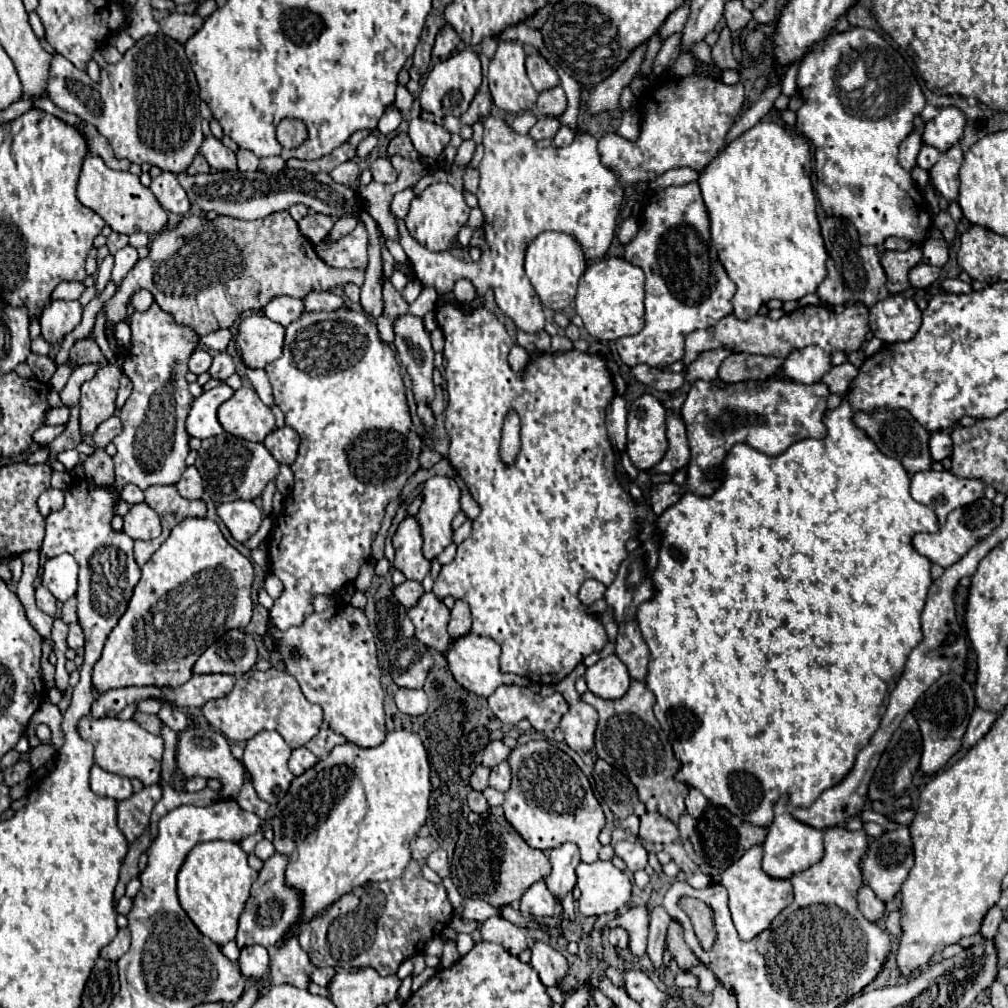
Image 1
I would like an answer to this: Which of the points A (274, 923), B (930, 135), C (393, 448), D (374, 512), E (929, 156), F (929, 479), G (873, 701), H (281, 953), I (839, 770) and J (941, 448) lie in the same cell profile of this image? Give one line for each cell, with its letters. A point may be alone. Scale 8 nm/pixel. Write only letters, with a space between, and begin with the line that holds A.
A
B
C D
E
F
G I
H
J

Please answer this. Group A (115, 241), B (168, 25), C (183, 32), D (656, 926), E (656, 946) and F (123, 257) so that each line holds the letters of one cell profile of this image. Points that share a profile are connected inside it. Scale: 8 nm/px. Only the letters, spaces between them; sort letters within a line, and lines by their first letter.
A
B C
D E
F

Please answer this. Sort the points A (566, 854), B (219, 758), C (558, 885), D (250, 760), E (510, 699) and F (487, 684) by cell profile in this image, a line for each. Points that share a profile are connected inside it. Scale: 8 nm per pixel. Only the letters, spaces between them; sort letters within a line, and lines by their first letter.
A C
B
D
E
F

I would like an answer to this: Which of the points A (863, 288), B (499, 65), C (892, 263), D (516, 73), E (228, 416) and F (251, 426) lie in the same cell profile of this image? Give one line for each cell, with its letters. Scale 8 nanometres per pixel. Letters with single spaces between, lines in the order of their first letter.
A
B D
C
E F

